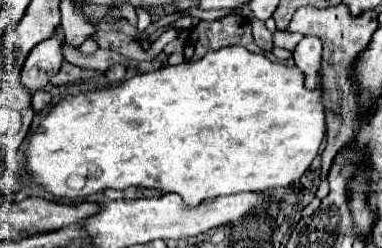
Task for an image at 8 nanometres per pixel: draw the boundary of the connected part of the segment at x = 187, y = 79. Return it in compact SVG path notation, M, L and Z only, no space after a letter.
M228 46L220 48L216 52L208 52L204 58L196 62L182 62L178 66L164 66L154 72L146 74L136 74L116 86L106 86L106 88L96 88L88 92L80 92L74 96L66 96L62 102L54 104L48 114L42 118L38 128L28 140L28 146L24 150L24 164L22 164L22 176L16 174L18 182L26 182L28 186L42 186L46 192L60 198L84 198L92 196L96 192L114 188L114 190L124 190L130 186L138 188L154 188L164 194L176 192L184 198L188 206L198 206L200 202L216 196L226 196L226 194L238 194L238 192L262 192L262 190L272 190L280 186L288 186L294 180L298 180L308 168L310 162L316 158L318 148L324 140L326 132L326 112L322 106L322 90L308 90L304 86L304 74L296 66L284 66L270 62L262 54L252 54L246 52L242 46Z

